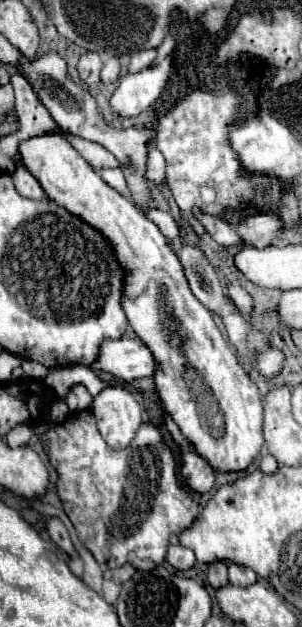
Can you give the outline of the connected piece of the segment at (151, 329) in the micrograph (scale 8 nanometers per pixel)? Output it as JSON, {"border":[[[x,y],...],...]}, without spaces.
{"border":[[[60,133],[20,141],[18,151],[22,165],[40,181],[54,203],[66,207],[112,241],[126,271],[122,307],[128,323],[160,363],[154,383],[164,411],[214,469],[244,471],[260,455],[264,443],[260,393],[238,363],[234,349],[224,341],[212,313],[192,295],[166,237],[124,195],[112,189]]]}

